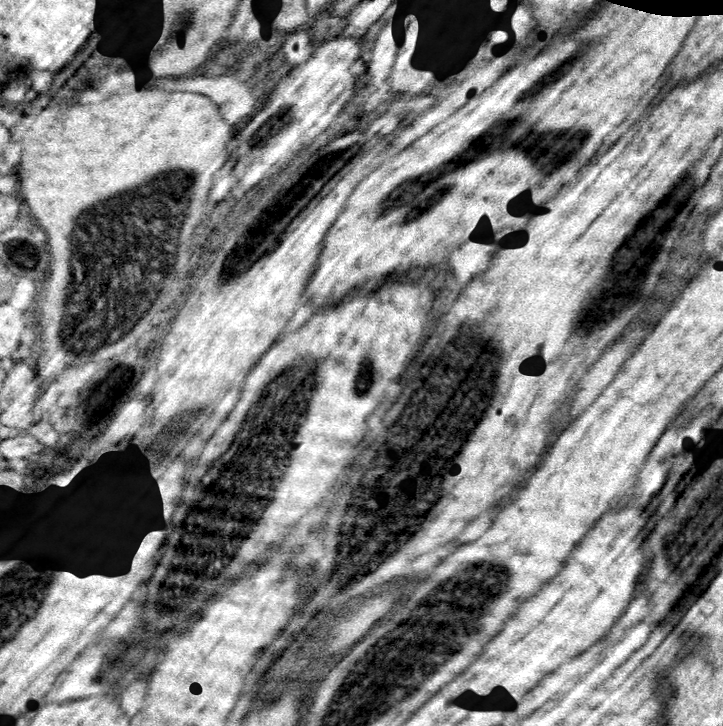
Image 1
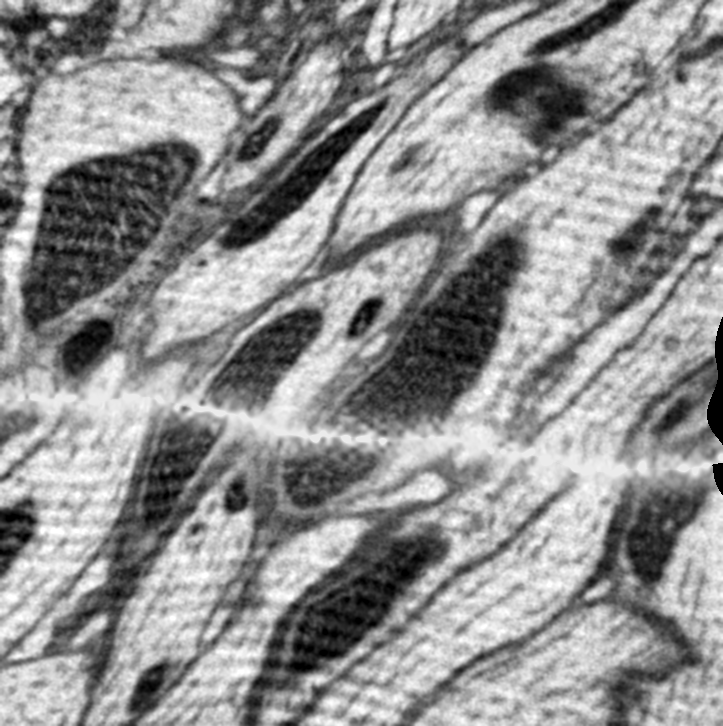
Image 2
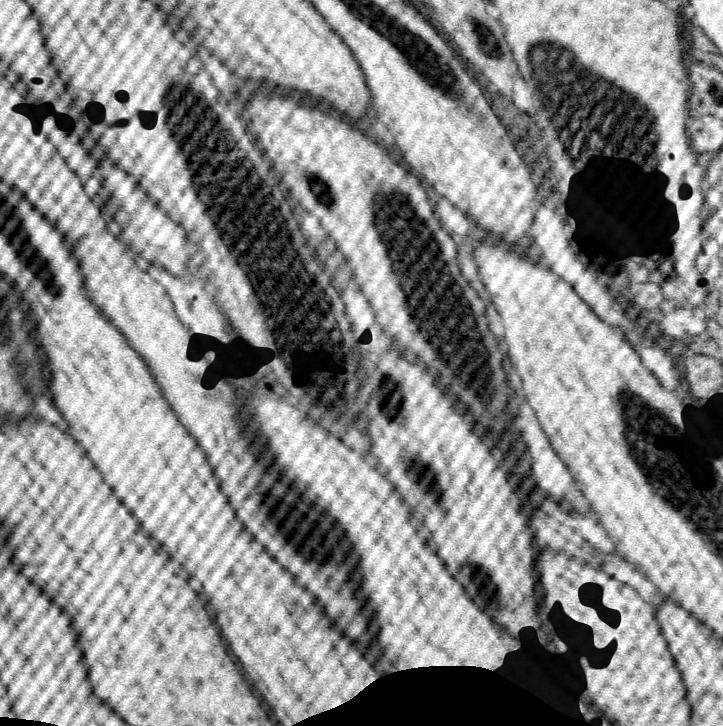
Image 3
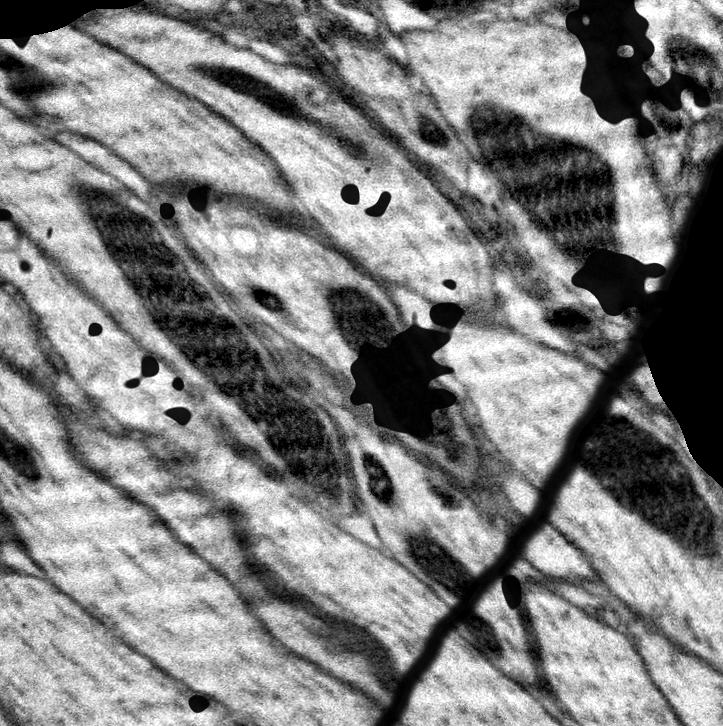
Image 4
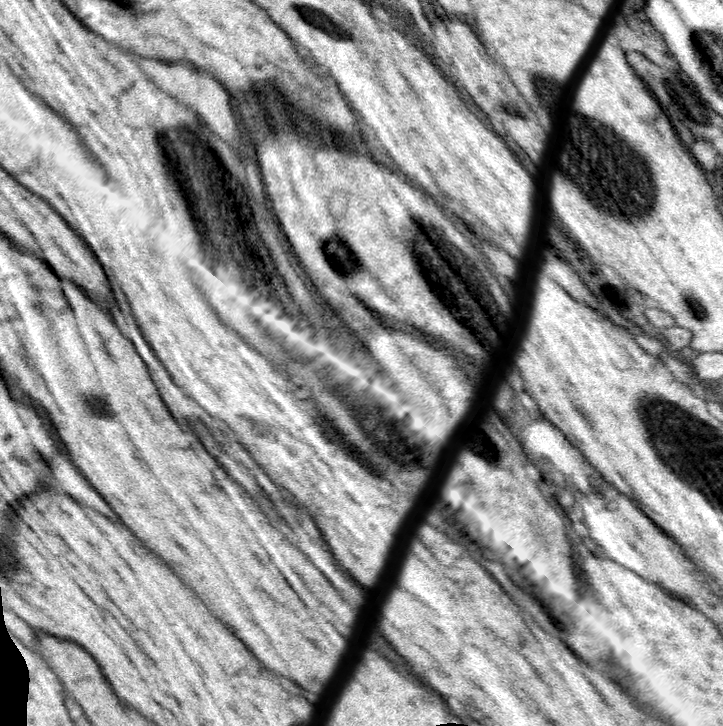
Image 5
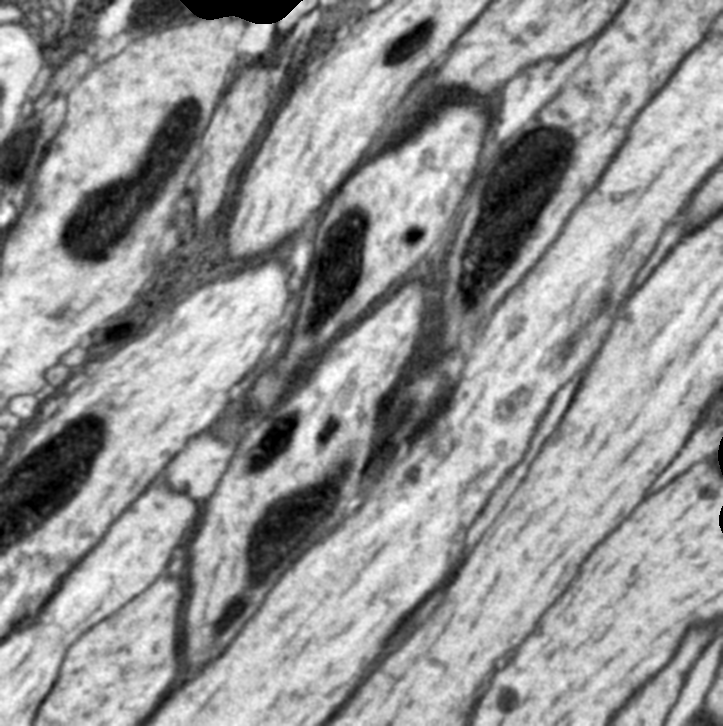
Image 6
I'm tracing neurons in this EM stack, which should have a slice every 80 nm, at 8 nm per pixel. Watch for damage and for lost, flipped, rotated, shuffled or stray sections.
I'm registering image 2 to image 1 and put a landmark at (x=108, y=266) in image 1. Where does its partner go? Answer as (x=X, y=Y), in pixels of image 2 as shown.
(x=83, y=226)

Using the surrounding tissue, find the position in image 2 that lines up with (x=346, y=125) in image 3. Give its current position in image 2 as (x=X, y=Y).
(x=365, y=238)

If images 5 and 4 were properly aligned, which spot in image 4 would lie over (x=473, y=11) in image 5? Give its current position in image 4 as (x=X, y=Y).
(x=396, y=44)

